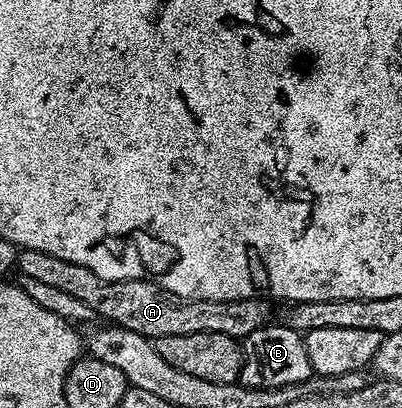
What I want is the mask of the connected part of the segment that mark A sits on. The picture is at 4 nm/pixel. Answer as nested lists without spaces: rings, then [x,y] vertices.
[[[22,250],[17,257],[17,269],[29,280],[88,305],[97,316],[103,317],[99,319],[104,322],[137,331],[137,335],[152,339],[198,333],[216,333],[242,339],[272,320],[272,302],[258,295],[236,301],[181,299],[181,295],[173,295],[173,291],[161,287],[155,281],[106,281],[93,275],[89,267],[81,267],[81,263],[69,263],[53,255],[45,255],[45,251]]]

